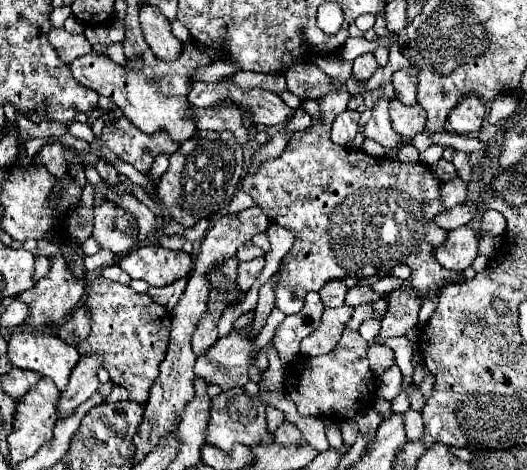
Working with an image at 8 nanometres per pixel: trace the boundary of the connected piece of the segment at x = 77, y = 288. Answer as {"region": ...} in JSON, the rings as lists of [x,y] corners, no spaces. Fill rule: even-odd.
{"region":[[[51,256],[49,262],[51,262],[49,272],[35,284],[35,288],[33,290],[29,288],[29,292],[23,292],[23,294],[17,296],[17,300],[25,302],[27,308],[29,308],[29,318],[25,320],[27,326],[49,326],[49,324],[57,324],[71,310],[75,310],[79,306],[79,300],[85,294],[85,280],[83,278],[77,278],[71,272],[65,256]]]}

